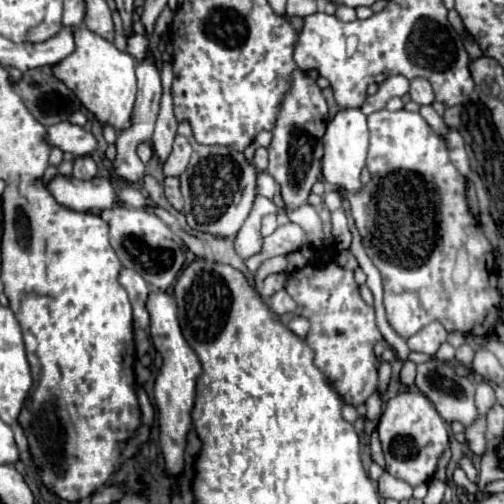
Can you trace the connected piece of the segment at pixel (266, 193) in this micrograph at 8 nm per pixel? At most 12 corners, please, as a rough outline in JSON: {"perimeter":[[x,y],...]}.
{"perimeter":[[259,173],[259,193],[273,199],[279,185],[269,173]]}

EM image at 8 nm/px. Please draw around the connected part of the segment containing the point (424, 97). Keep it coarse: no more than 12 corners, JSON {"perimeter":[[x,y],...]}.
{"perimeter":[[411,79],[409,95],[419,105],[435,101],[427,79]]}

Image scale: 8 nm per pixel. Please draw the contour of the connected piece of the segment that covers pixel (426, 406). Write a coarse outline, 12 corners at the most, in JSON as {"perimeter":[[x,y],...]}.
{"perimeter":[[423,393],[389,399],[377,429],[387,471],[433,479],[449,433]]}

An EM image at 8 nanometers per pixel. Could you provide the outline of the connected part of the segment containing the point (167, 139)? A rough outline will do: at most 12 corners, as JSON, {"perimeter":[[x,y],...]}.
{"perimeter":[[165,61],[163,101],[153,131],[153,151],[165,165],[177,119],[173,115],[173,63]]}

